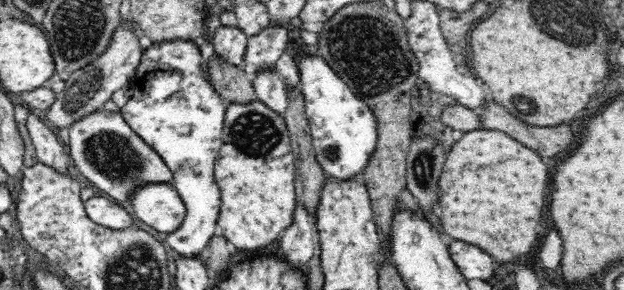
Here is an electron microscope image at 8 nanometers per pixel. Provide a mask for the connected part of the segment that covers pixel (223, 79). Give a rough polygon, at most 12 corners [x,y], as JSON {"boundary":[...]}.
{"boundary":[[216,53],[209,82],[229,103],[257,99],[252,78]]}

